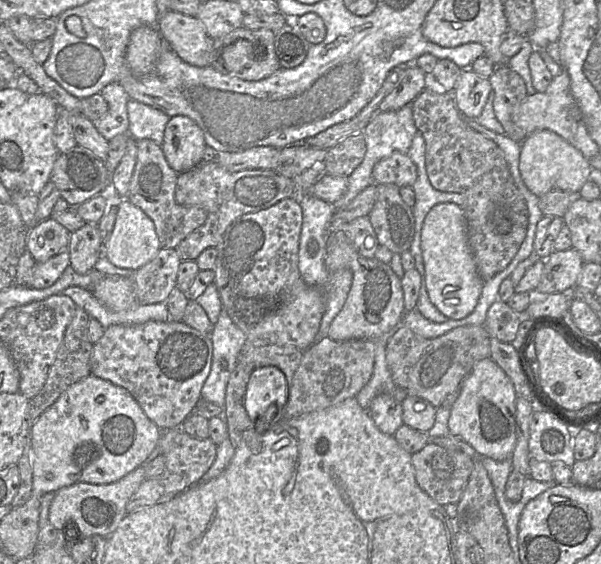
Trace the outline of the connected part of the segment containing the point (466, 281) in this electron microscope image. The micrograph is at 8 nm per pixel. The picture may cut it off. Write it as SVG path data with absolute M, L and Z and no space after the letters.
M452 202L433 206L423 222L421 248L430 302L448 319L457 320L469 315L477 305L484 281L469 245L463 208Z

